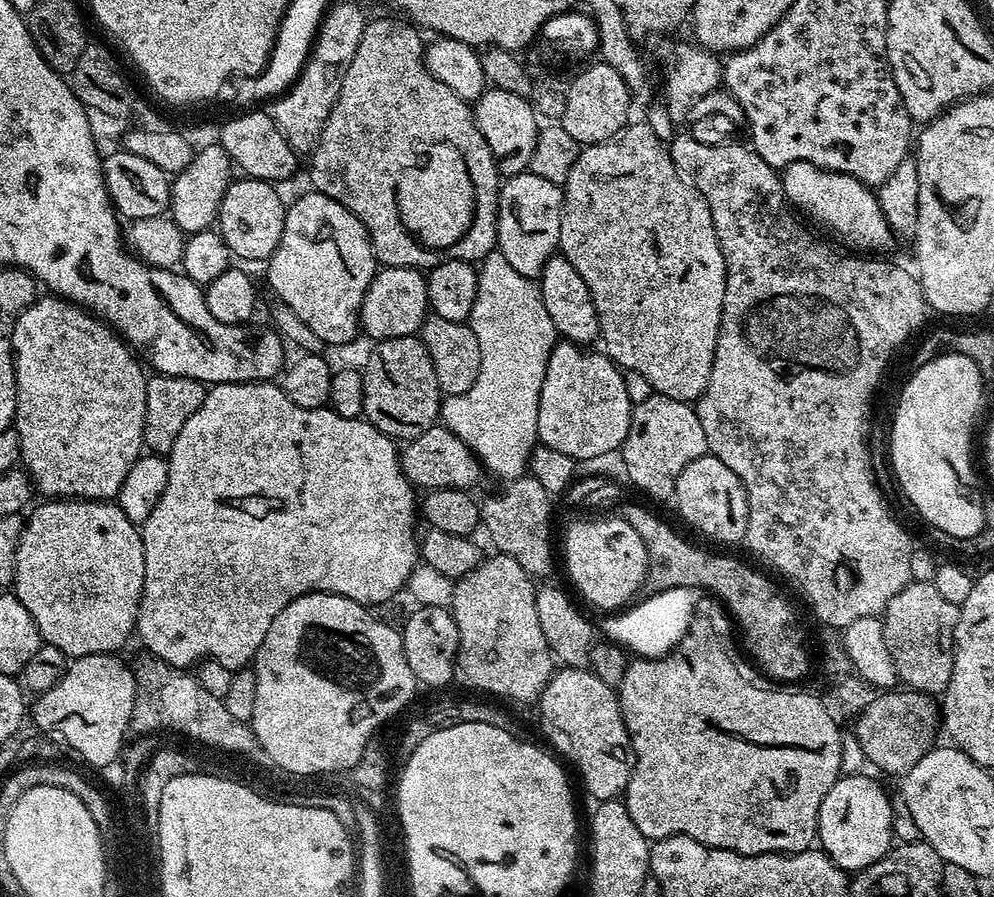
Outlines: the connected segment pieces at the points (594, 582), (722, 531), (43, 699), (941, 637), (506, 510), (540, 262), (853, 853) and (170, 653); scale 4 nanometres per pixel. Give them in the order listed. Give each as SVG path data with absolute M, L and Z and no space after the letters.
M604 514L601 520L576 520L564 532L564 564L572 584L593 604L601 608L601 613L615 613L637 599L636 591L645 587L648 578L648 551L638 538L638 530L624 520L623 515Z
M710 454L694 458L676 483L676 495L674 505L680 511L680 516L692 528L697 528L704 536L712 540L721 540L724 544L740 544L746 534L746 522L748 521L748 499L746 490L723 462L718 462Z
M116 654L107 656L81 656L73 659L68 665L68 673L50 690L39 693L35 697L36 705L31 705L30 720L37 724L40 732L51 730L56 736L68 736L88 760L112 760L116 752L116 744L120 744L120 732L124 732L124 720L128 720L128 708L132 708L136 697L136 673L131 667L128 668L120 661L121 657Z
M910 582L888 603L882 613L886 646L894 658L896 674L901 685L913 692L939 697L950 682L952 654L960 610L954 602L946 602L931 584Z
M525 474L503 485L497 496L480 504L483 531L488 531L497 553L514 558L529 576L539 578L552 572L552 504L553 497L535 480Z
M520 172L501 183L496 247L502 258L506 258L506 262L518 270L518 274L536 280L549 258L557 255L563 205L563 187L554 182L546 182L546 178L538 178L538 174L533 172Z
M869 774L855 776L841 775L839 780L830 786L830 794L822 798L822 810L818 810L819 847L842 869L843 872L855 874L863 868L869 868L874 862L881 860L894 847L892 840L892 800L888 792Z
M257 382L254 384L211 385L204 393L202 406L198 406L198 410L194 410L194 415L186 421L186 426L182 426L182 431L178 433L178 438L174 442L172 451L169 452L166 457L168 462L166 490L162 494L158 506L154 506L154 514L150 514L150 518L146 518L146 522L142 525L146 574L144 575L144 589L142 590L142 598L140 599L140 609L136 615L135 635L138 637L138 640L140 636L141 642L148 647L145 649L147 649L151 655L158 657L162 662L166 662L175 668L188 670L205 660L213 660L214 662L222 662L222 666L226 666L227 668L239 670L249 667L249 665L255 661L258 650L266 638L266 630L270 630L274 618L278 618L278 614L282 614L282 610L286 610L286 606L290 606L290 602L298 599L299 596L305 596L311 592L329 592L330 594L345 596L365 606L373 606L372 604L386 603L391 596L398 595L400 591L403 593L409 578L411 578L412 572L415 571L418 565L418 532L416 536L418 496L416 500L415 494L412 493L415 492L414 486L408 481L400 465L400 454L401 449L398 447L397 441L379 432L367 418L361 418L359 420L355 420L354 418L342 418L342 414L338 414L334 409L327 406L323 408L303 408L302 406L294 406L294 402L290 402L290 398L286 398L284 389L279 383Z

